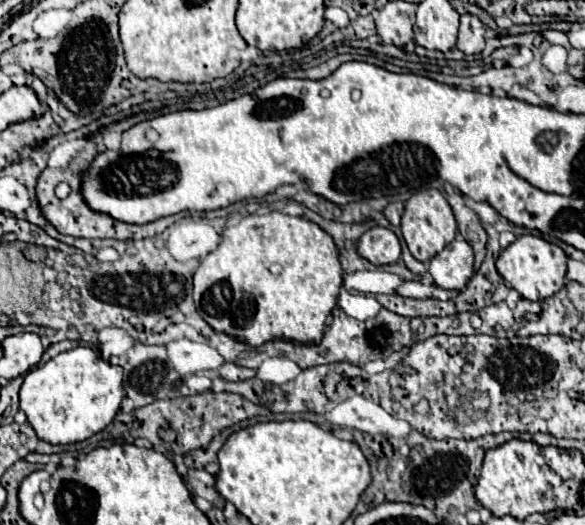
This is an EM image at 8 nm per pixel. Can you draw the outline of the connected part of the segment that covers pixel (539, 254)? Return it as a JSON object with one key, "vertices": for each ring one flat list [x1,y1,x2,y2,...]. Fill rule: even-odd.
{"vertices":[[530,233,520,235,514,243,510,243,496,261,498,273,506,279,506,283,516,289,524,299,530,301,542,301,546,297,552,297,556,291,562,289,564,277,566,277,566,253,540,237,534,237]]}

